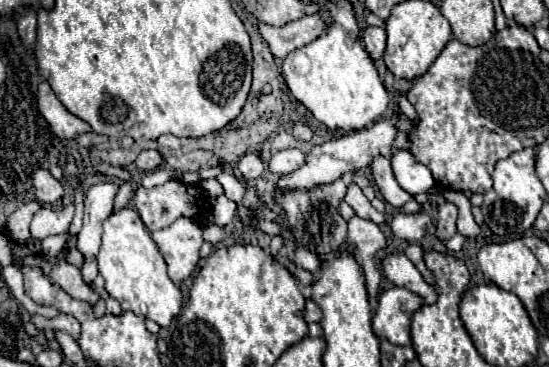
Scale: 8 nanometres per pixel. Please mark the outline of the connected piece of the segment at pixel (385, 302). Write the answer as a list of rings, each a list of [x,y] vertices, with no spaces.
[[[392,286],[378,298],[378,308],[372,320],[376,336],[392,344],[410,344],[410,318],[424,304],[424,298],[404,286]]]

